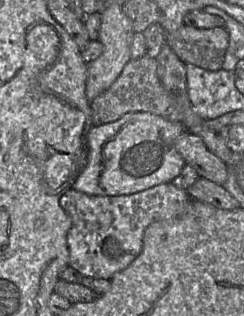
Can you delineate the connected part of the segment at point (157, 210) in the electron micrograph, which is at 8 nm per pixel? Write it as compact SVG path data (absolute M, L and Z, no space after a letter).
M171 182L129 195L88 195L69 189L60 197L61 208L71 219L67 234L69 266L85 277L111 279L140 254L145 229L152 223L179 217L191 197Z

